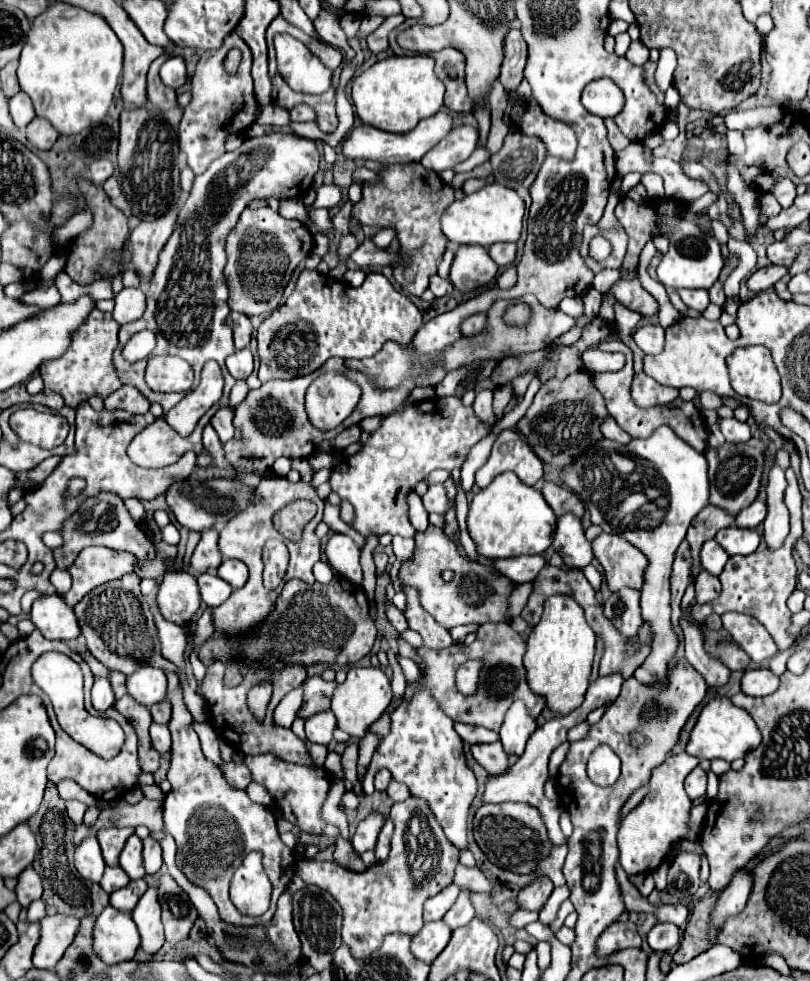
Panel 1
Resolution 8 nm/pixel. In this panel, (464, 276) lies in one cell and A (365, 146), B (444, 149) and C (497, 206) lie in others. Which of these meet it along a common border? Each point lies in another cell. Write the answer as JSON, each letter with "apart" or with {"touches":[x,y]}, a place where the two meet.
{"A":"apart","B":"apart","C":{"touches":[473,244]}}

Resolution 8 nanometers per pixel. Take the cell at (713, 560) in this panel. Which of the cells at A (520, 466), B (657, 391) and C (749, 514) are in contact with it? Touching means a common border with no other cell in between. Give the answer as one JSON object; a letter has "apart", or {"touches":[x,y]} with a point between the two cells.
{"A":"apart","B":"apart","C":"apart"}

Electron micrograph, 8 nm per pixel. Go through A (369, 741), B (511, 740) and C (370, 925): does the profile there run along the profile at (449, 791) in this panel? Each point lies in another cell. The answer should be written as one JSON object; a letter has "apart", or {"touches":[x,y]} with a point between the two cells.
{"A":{"touches":[370,760]},"B":"apart","C":{"touches":[437,821]}}

